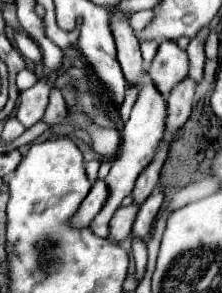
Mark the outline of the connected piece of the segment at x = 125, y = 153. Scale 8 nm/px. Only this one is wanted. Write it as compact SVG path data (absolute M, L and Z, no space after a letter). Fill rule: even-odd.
M145 82L141 86L141 92L139 92L139 98L131 110L131 118L129 122L125 124L123 132L121 132L121 144L119 144L119 150L117 150L117 156L113 160L113 166L105 178L107 186L109 186L109 200L107 204L103 206L103 210L95 216L95 220L91 222L91 230L101 236L101 238L109 238L109 220L113 216L113 212L121 206L121 200L131 194L133 190L133 184L135 184L135 178L137 174L151 162L153 154L155 154L155 148L159 146L161 138L163 138L163 130L165 130L165 114L167 114L167 102L165 102L165 96L161 96L157 92L157 88L153 86L153 82Z

